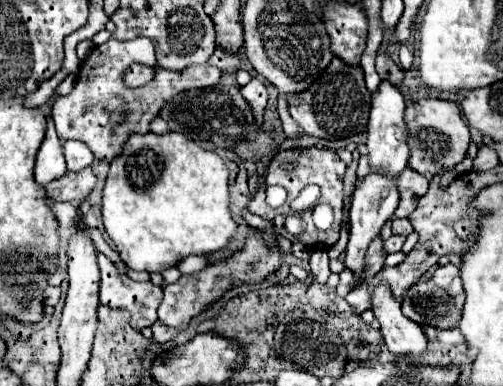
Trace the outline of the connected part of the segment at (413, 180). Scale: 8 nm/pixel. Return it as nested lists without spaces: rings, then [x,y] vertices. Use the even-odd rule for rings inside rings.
[[[405,167],[395,179],[395,187],[399,191],[399,207],[395,209],[395,217],[405,219],[415,211],[417,201],[427,193],[429,179],[411,167]]]

